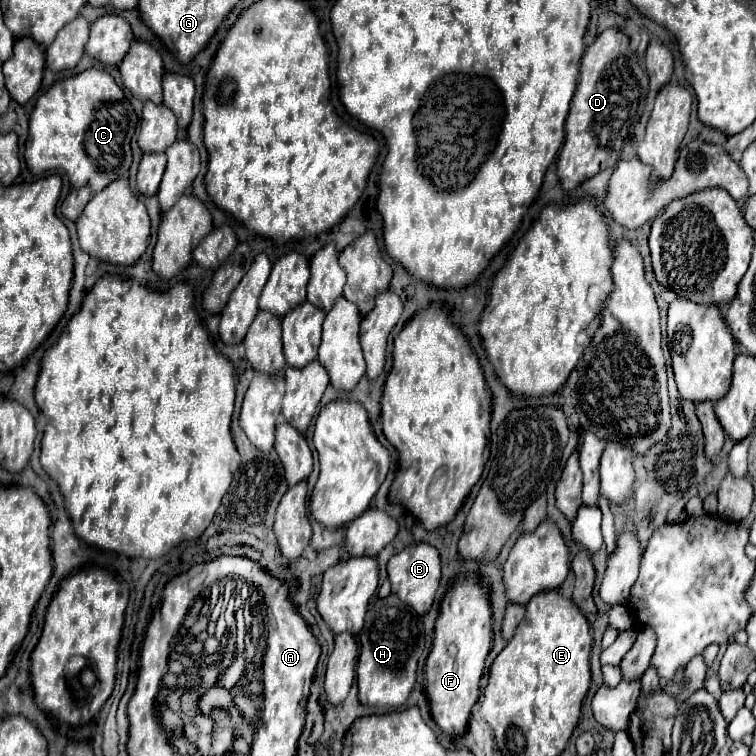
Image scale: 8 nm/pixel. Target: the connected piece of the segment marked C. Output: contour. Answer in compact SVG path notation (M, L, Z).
M86 69L78 75L54 83L38 97L30 115L24 159L34 175L44 171L64 171L74 189L90 187L92 193L102 191L112 181L128 175L132 165L130 139L138 117L124 97L124 91L102 69Z

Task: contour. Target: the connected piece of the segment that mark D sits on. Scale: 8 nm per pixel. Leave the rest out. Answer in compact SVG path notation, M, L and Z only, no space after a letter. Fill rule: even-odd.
M608 29L600 33L592 47L586 49L582 63L580 63L580 81L572 99L572 109L566 119L566 143L558 157L558 177L564 191L574 191L580 187L582 181L594 177L596 173L612 167L616 161L622 159L622 153L628 143L632 143L636 125L646 105L646 91L648 91L648 77L644 71L644 63L634 55L630 49L630 39L616 29Z

